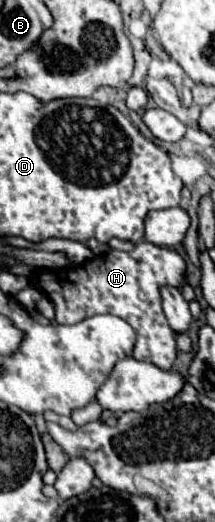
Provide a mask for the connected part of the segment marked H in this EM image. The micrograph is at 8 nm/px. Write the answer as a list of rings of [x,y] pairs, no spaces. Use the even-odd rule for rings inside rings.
[[[139,241],[131,251],[109,251],[107,255],[97,255],[83,265],[75,265],[65,271],[41,269],[33,277],[33,285],[47,293],[49,299],[55,303],[57,323],[77,325],[83,319],[99,313],[121,317],[137,333],[133,357],[137,361],[153,363],[161,369],[171,369],[177,345],[173,339],[173,329],[169,327],[161,309],[159,287],[181,287],[181,283],[185,281],[183,273],[185,261],[177,251]]]

